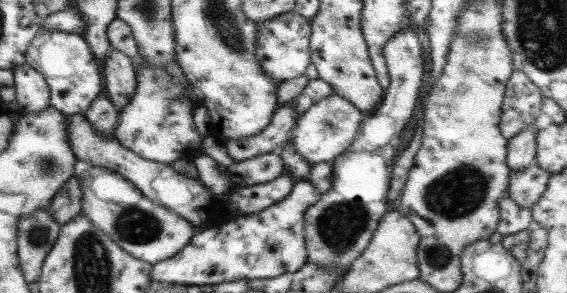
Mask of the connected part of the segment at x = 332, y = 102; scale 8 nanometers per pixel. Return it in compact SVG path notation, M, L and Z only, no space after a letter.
M335 94L316 102L298 115L291 139L296 154L306 158L311 166L318 162L332 163L359 138L361 124L365 118L362 113L348 100Z

